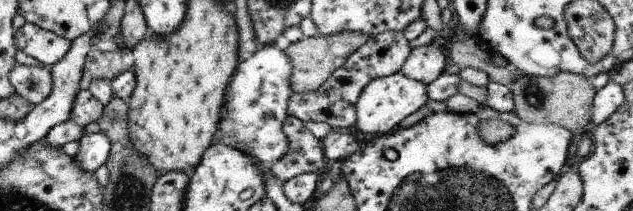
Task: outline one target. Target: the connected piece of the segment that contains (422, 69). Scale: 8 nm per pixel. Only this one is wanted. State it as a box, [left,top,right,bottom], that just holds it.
[400,42,446,86]

